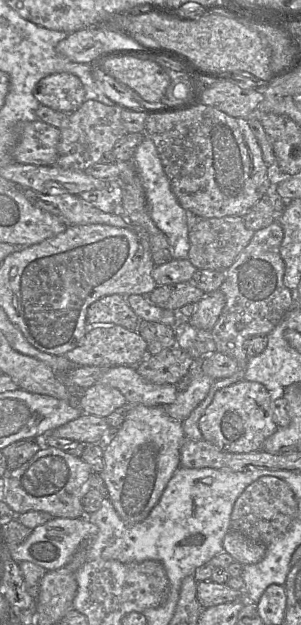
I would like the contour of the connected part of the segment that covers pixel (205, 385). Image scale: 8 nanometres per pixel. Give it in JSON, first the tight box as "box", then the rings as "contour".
{"box":[165,359,214,421],"contour":[[[195,359],[188,373],[178,382],[177,396],[172,404],[165,406],[167,414],[184,421],[206,398],[214,379],[201,371],[201,359]]]}

